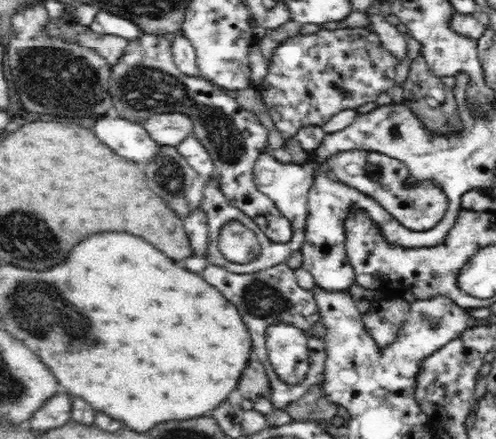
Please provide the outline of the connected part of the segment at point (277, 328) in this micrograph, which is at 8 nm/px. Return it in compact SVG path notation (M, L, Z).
M274 322L266 328L265 347L268 362L272 365L277 378L280 378L284 384L296 386L306 379L310 369L307 338L306 331L296 326L294 322Z

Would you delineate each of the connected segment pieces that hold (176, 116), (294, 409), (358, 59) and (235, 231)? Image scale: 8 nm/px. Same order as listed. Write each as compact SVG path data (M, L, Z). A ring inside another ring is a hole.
M182 113L152 114L139 123L146 132L161 146L177 147L184 138L193 135L192 119Z
M320 385L312 386L310 390L307 390L302 400L291 404L286 411L292 416L292 419L300 421L328 421L337 415L337 406L328 404L328 401L323 400L320 389Z
M371 26L336 30L323 28L316 34L297 34L280 43L274 49L274 54L269 62L268 74L264 77L258 90L275 128L288 142L304 126L322 127L325 122L342 110L357 109L366 102L375 102L380 94L386 93L396 84L394 79L396 66L401 61L402 58L398 58L384 48L384 44Z
M238 221L223 226L219 246L220 253L235 264L250 263L261 254L261 244L253 231Z

